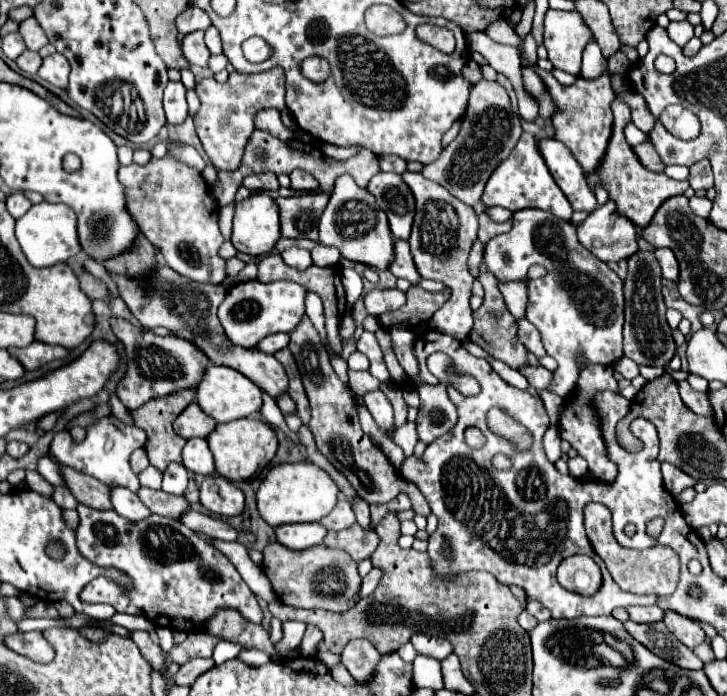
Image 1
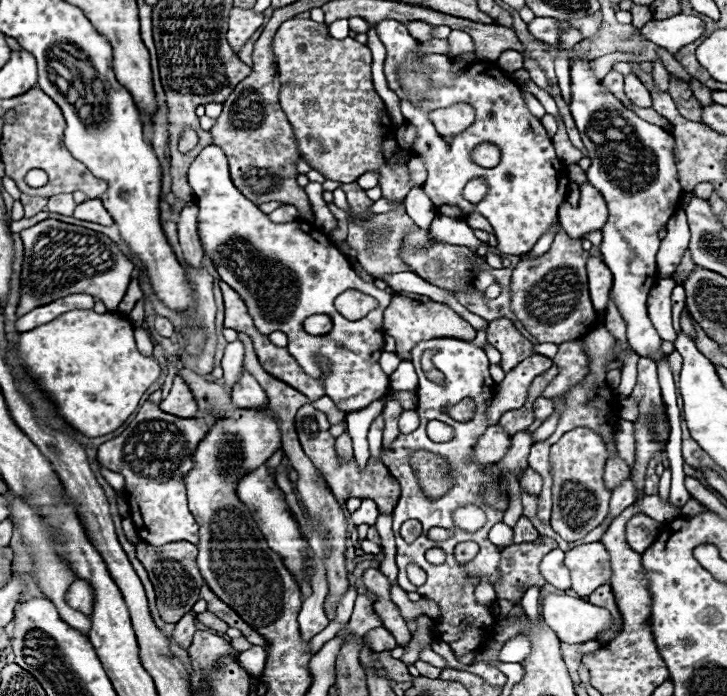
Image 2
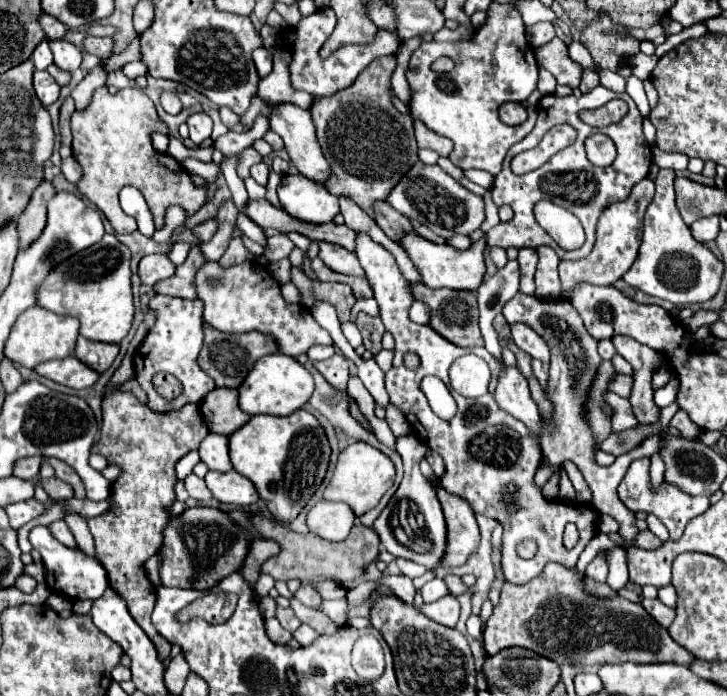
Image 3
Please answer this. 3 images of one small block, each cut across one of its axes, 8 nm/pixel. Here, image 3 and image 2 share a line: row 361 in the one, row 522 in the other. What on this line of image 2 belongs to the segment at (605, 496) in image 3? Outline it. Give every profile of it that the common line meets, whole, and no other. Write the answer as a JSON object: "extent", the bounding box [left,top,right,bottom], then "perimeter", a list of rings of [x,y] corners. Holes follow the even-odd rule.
{"extent":[550,428,610,542],"perimeter":[[[574,428],[566,432],[556,444],[550,446],[550,474],[552,474],[552,528],[566,542],[584,538],[590,530],[600,526],[608,512],[610,492],[604,490],[604,466],[606,466],[606,444],[588,428]]]}

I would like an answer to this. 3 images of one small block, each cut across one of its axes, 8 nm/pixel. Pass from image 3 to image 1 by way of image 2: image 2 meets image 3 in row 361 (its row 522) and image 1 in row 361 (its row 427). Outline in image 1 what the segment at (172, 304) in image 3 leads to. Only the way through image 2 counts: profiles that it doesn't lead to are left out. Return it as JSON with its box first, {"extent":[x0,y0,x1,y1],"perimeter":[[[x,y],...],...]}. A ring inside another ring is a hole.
{"extent":[110,318,208,410],"perimeter":[[[110,318],[110,328],[116,334],[116,338],[126,346],[126,360],[128,360],[128,372],[124,380],[118,384],[118,398],[128,408],[134,410],[140,404],[148,402],[156,396],[168,396],[172,392],[194,388],[200,382],[200,376],[204,374],[204,368],[208,366],[208,356],[192,342],[184,338],[172,338],[172,336],[156,336],[148,330],[140,330],[132,326],[124,318]]]}

